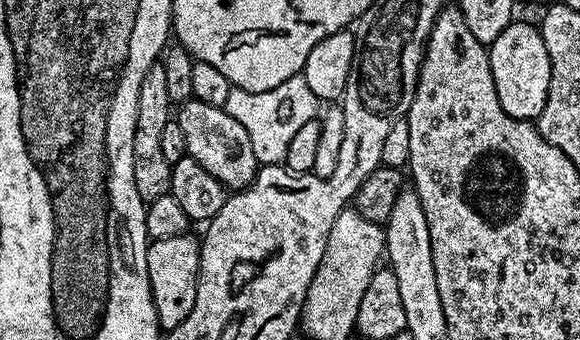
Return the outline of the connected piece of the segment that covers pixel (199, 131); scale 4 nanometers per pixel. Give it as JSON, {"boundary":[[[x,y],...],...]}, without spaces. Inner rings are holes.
{"boundary":[[[196,99],[180,102],[175,119],[179,127],[183,127],[183,135],[187,139],[187,156],[195,159],[203,171],[215,175],[226,190],[245,189],[257,177],[259,162],[255,159],[255,151],[251,151],[251,139],[239,123],[239,119],[231,119],[231,115],[223,107],[211,107],[211,103],[203,103]]]}

